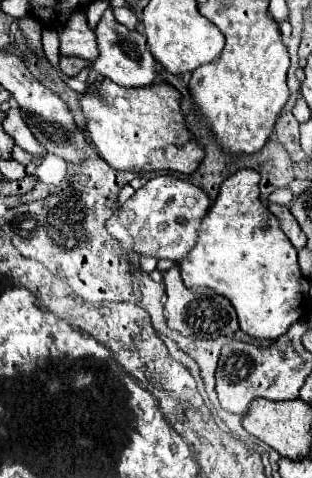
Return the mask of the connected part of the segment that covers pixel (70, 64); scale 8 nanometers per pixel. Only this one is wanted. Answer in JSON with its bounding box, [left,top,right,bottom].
[59,58,91,76]

